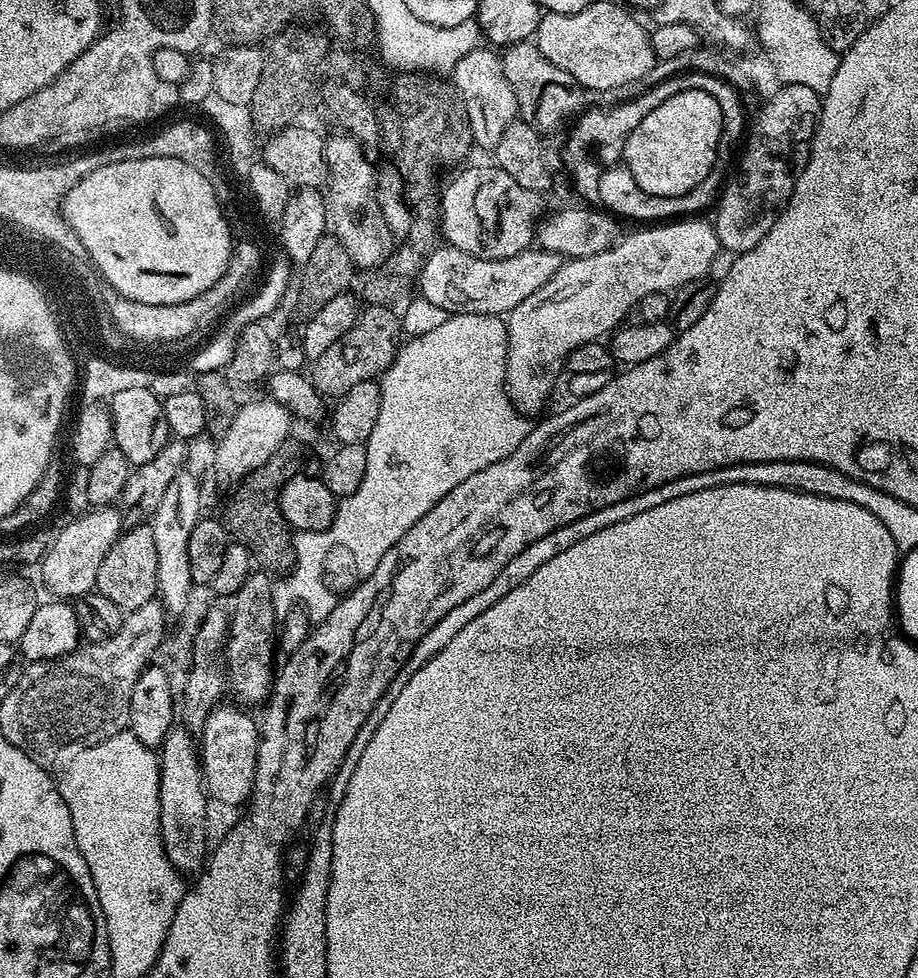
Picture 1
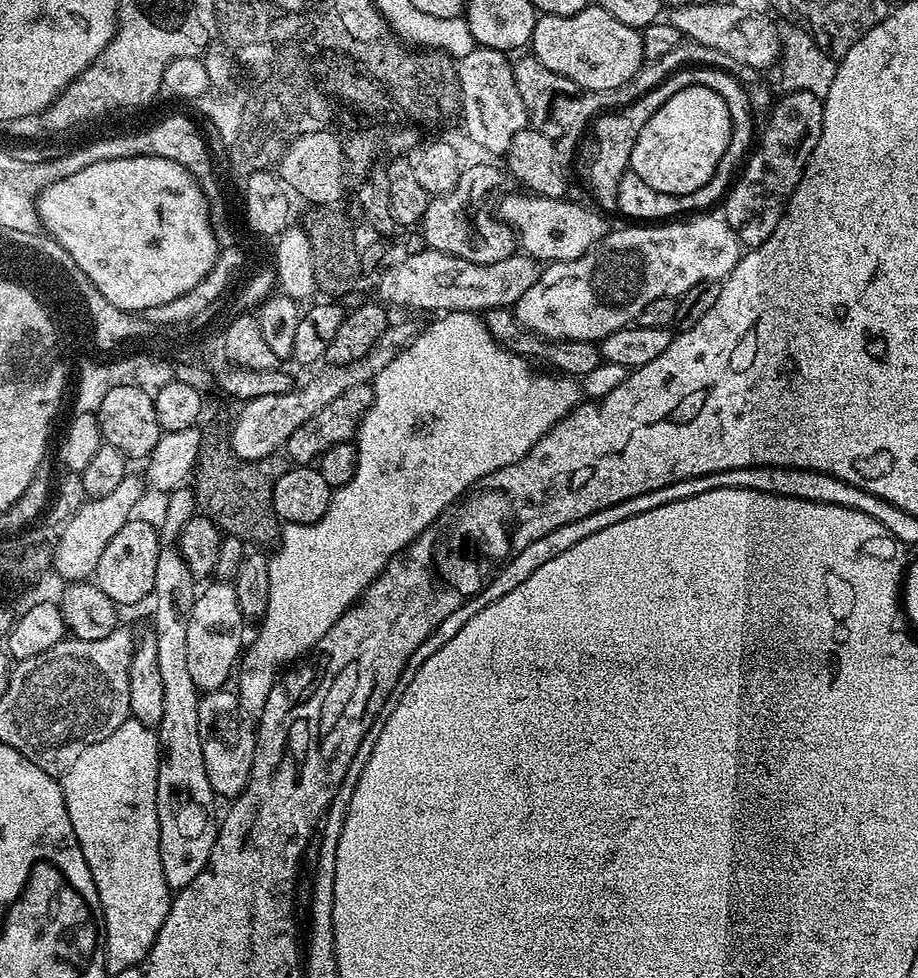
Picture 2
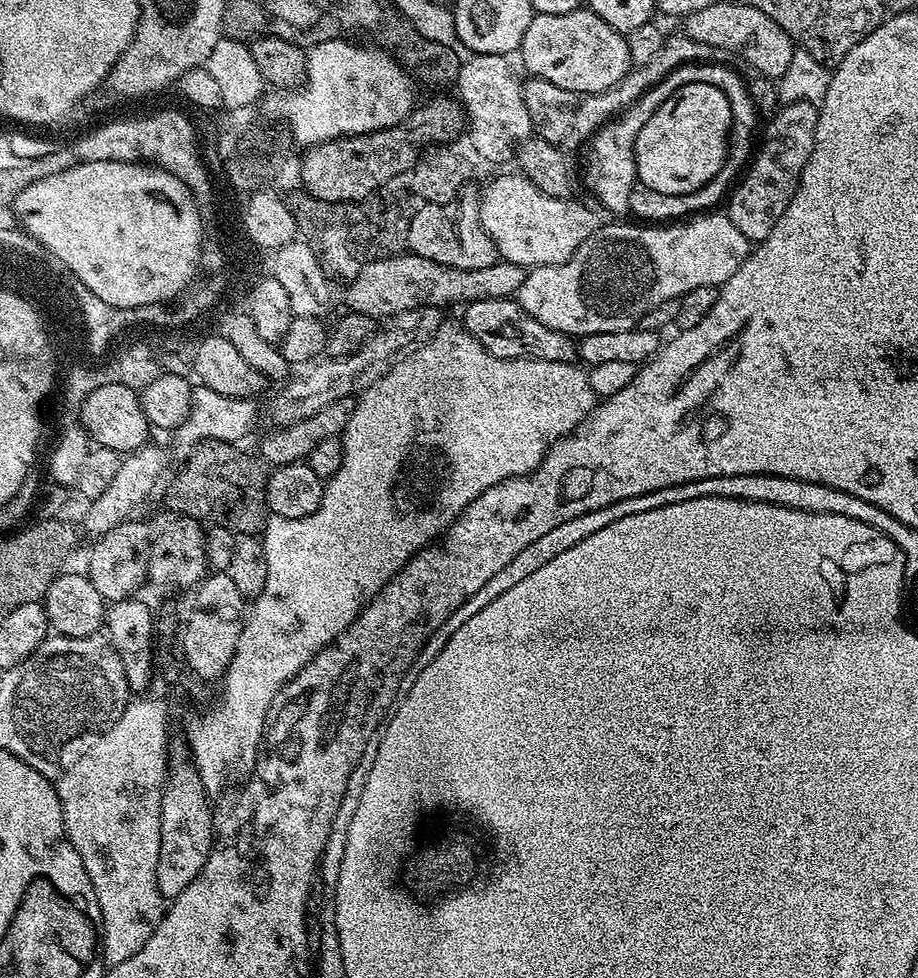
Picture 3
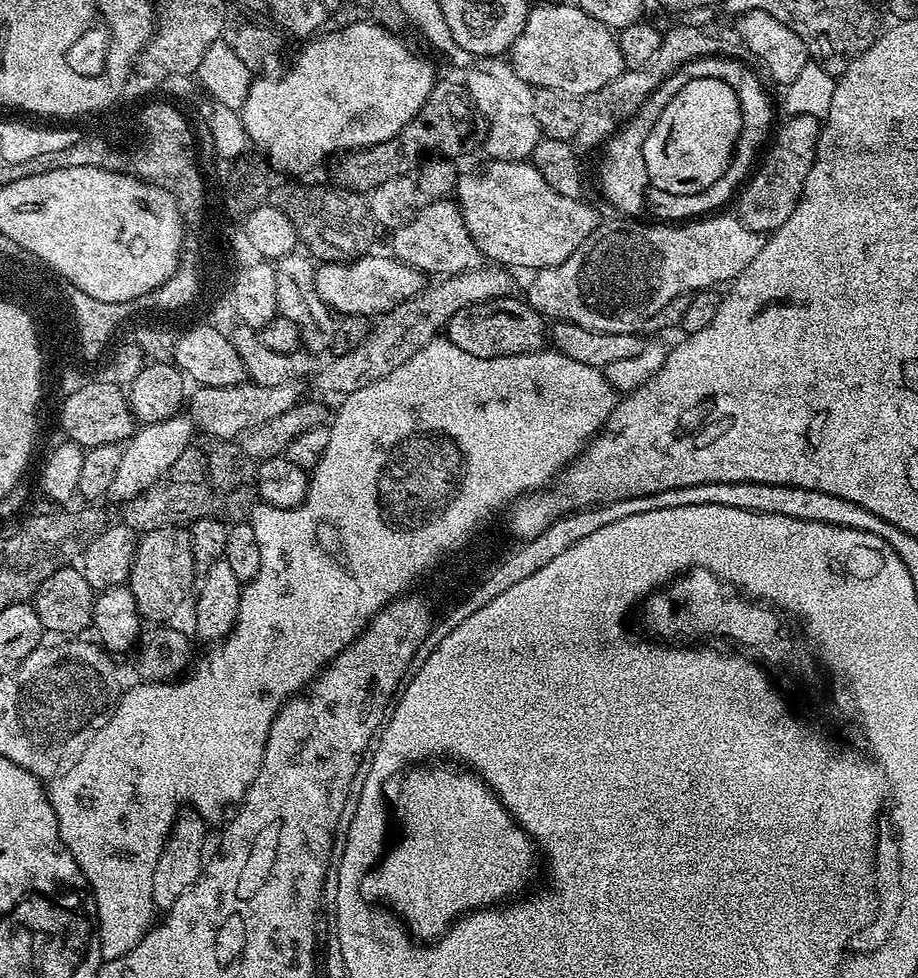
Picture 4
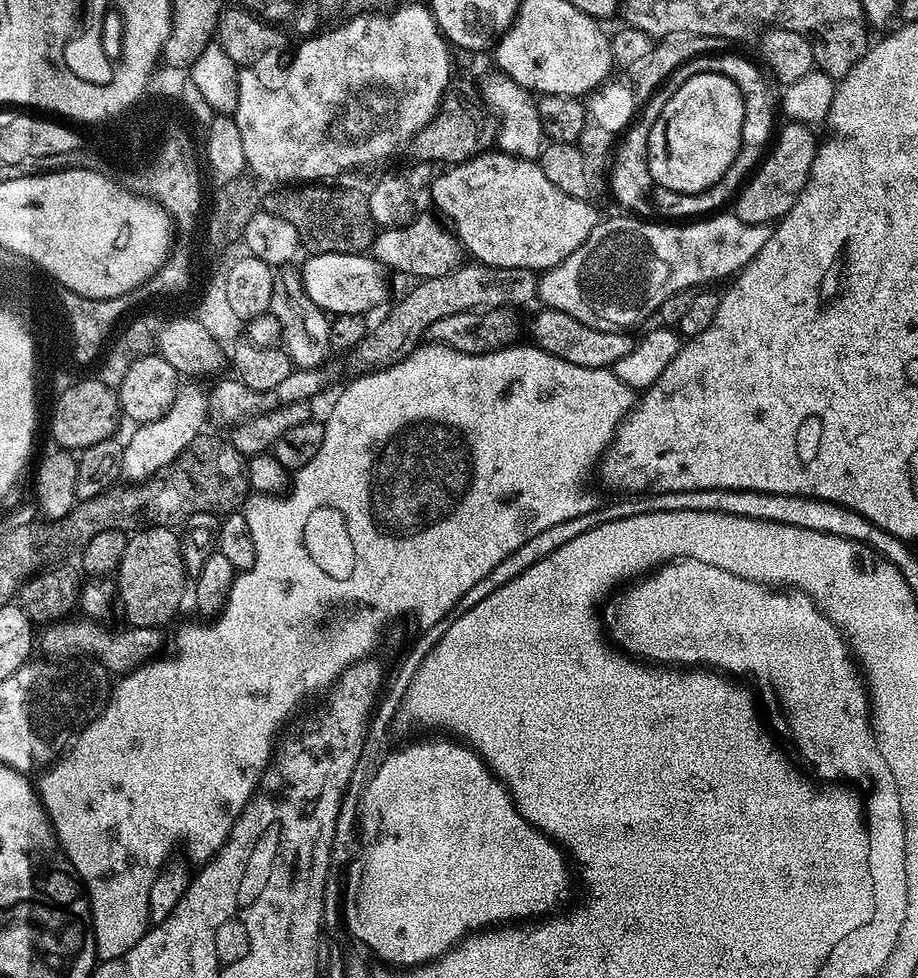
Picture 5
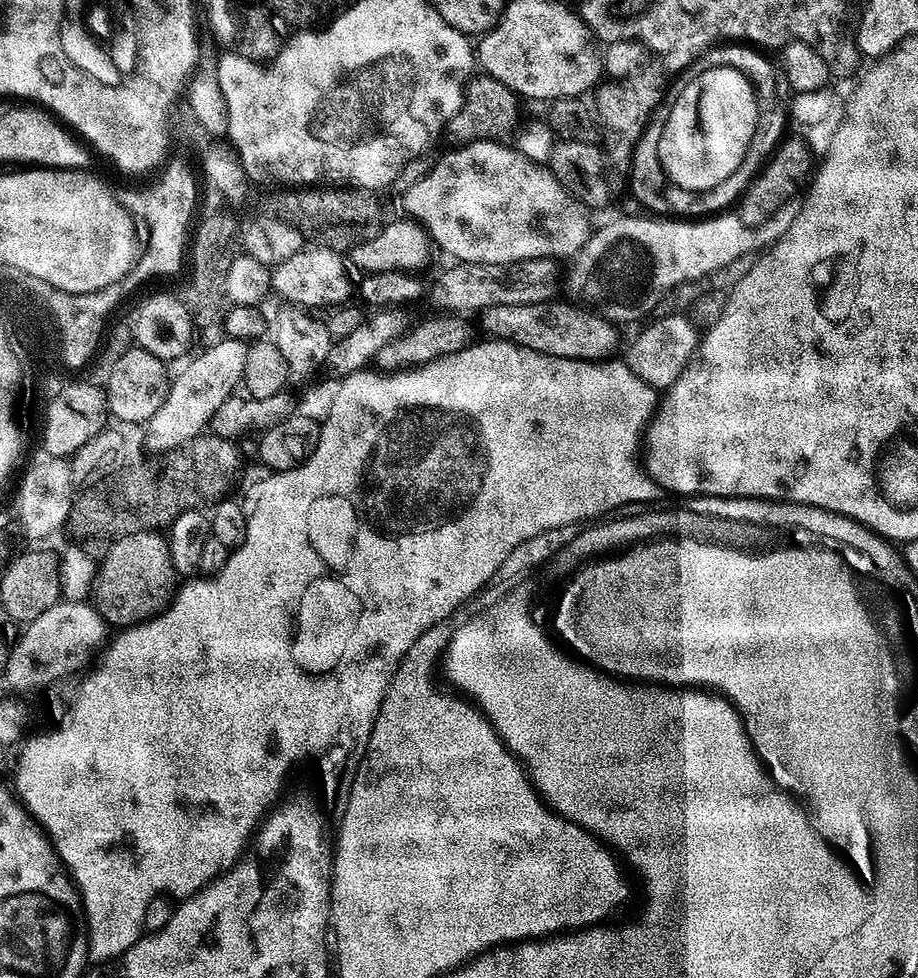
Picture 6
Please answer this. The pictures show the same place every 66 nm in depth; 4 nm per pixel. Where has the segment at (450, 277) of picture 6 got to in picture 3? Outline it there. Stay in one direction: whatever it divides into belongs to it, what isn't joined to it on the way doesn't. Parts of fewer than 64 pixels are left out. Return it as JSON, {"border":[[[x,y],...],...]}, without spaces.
{"border":[[[415,308],[402,310],[402,314],[394,314],[383,321],[384,324],[375,329],[365,340],[362,347],[349,356],[333,356],[320,358],[307,369],[304,380],[289,379],[284,388],[268,404],[268,416],[273,425],[281,426],[296,423],[321,410],[324,406],[339,400],[359,397],[371,384],[378,382],[387,372],[410,352],[428,344],[442,327],[441,309]]]}

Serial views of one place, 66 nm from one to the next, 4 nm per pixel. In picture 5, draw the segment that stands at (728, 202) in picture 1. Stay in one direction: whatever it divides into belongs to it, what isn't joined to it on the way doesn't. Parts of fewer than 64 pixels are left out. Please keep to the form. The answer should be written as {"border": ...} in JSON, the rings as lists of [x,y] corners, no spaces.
{"border":[[[788,122],[785,125],[784,129],[779,129],[774,143],[767,149],[754,175],[735,197],[734,214],[744,224],[772,224],[779,221],[780,217],[794,206],[798,194],[802,194],[810,178],[810,166],[814,166],[818,147],[818,139],[816,140],[815,134],[812,133],[815,131],[806,124]]]}

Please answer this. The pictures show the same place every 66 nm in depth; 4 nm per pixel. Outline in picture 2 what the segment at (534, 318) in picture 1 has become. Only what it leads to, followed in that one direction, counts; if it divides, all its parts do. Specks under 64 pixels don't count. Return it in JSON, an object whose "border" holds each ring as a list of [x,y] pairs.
{"border":[[[696,214],[689,224],[684,222],[660,222],[655,226],[613,227],[607,236],[596,243],[591,252],[573,260],[557,260],[541,271],[538,282],[518,298],[514,315],[524,328],[529,328],[545,340],[605,340],[614,330],[629,327],[643,317],[646,306],[654,298],[670,296],[679,298],[690,286],[698,282],[723,281],[740,261],[742,245],[740,239],[730,230],[723,215]]]}

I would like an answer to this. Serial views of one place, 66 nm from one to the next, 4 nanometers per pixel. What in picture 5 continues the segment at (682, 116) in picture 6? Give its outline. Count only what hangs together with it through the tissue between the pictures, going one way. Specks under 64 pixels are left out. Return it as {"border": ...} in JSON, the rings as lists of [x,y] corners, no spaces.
{"border":[[[717,72],[695,74],[679,87],[678,92],[662,109],[653,130],[650,132],[650,174],[653,185],[675,192],[701,192],[714,186],[736,161],[744,125],[744,96],[730,78]]]}

